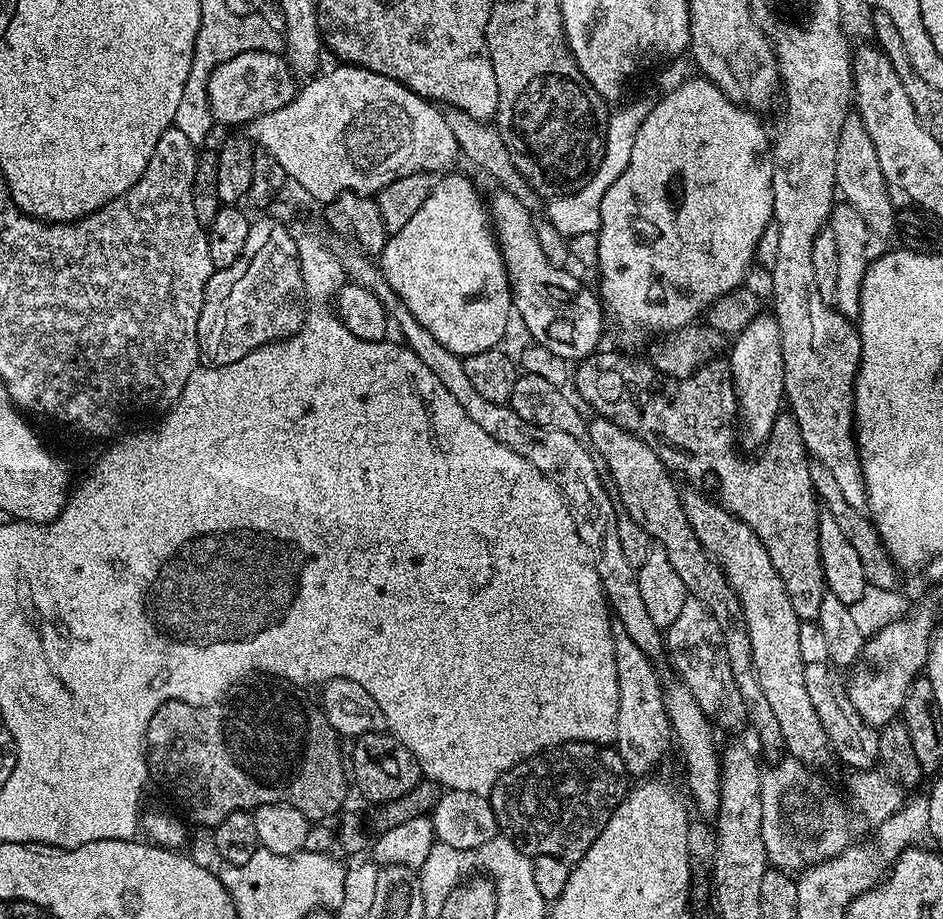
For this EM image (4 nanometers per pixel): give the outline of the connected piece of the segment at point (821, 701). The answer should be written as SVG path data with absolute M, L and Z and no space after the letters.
M810 662L809 664L805 664L806 694L810 694L810 702L814 702L814 710L818 710L818 718L822 718L822 726L826 730L828 740L831 742L838 760L840 756L841 762L849 764L849 769L852 770L875 769L880 763L880 755L878 754L880 733L860 717L858 710L854 710L854 702L850 702L850 698L848 697L845 677L843 675L840 677L835 671L839 672L831 663Z

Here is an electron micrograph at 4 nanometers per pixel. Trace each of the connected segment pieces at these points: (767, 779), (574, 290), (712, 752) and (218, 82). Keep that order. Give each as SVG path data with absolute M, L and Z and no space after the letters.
M785 755L773 768L760 773L762 798L762 842L771 867L803 870L834 858L853 843L852 828L840 813L840 804L820 780L812 780L809 765Z
M498 190L489 199L489 217L493 225L493 233L500 253L503 256L504 268L507 270L509 283L513 286L512 302L513 309L520 316L527 332L537 345L540 345L556 356L560 356L567 362L579 362L585 357L597 351L599 340L602 336L602 318L604 308L600 298L583 284L565 267L560 268L552 265L541 248L541 242L536 234L534 218L531 211L522 206L520 202L509 192Z
M675 682L676 684L667 685L664 688L664 705L666 706L666 710L668 711L668 721L672 724L672 735L674 737L675 743L678 745L680 744L680 752L684 755L684 768L688 774L688 790L692 794L692 800L696 803L696 808L698 811L701 812L702 815L708 816L708 818L715 817L716 813L720 810L720 766L722 763L721 757L718 755L718 748L716 752L716 744L712 741L712 732L714 733L713 725L709 722L708 719L704 717L704 712L698 706L698 702L694 698L694 694L688 688L687 684L683 682Z
M247 52L222 62L208 79L208 101L213 121L247 126L261 114L270 114L286 106L298 91L298 80L287 59L275 52Z

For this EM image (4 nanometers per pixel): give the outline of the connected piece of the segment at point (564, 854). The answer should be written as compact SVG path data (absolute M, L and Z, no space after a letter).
M569 742L557 744L546 752L539 752L537 756L515 764L509 772L498 778L490 799L497 829L507 840L514 842L518 850L530 857L549 855L571 866L581 860L590 846L594 846L594 838L606 830L606 822L610 822L614 810L618 810L629 791L630 777L615 747L595 742Z

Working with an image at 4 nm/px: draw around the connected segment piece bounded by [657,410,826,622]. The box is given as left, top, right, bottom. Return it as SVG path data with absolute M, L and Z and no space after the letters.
M781 411L777 416L772 432L759 449L760 457L757 460L743 460L736 448L730 450L728 444L724 444L724 436L720 436L720 440L712 440L712 444L696 444L696 448L692 448L692 440L680 440L676 448L660 448L657 454L669 473L675 474L681 481L689 480L692 483L689 485L695 491L711 496L730 514L746 522L746 526L750 526L754 534L758 534L762 546L766 546L766 554L770 554L770 562L774 562L774 570L778 570L782 578L782 586L786 586L786 594L790 594L790 606L794 606L794 614L798 614L802 622L819 621L822 598L826 591L818 548L818 526L822 508L818 503L816 489L812 486L813 465L810 463L808 447L804 445L802 430L791 411Z

